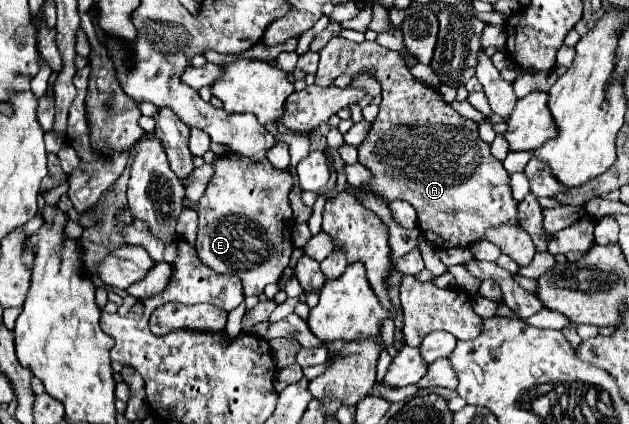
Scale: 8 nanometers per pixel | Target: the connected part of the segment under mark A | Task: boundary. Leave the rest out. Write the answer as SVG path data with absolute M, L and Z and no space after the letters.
M335 37L321 49L319 55L321 55L321 61L315 77L315 85L319 87L331 85L343 73L351 77L369 73L381 85L383 101L379 105L379 115L371 123L371 129L365 141L357 145L359 163L365 165L373 175L373 179L363 185L365 191L373 193L385 203L391 203L397 199L411 203L411 207L417 211L419 231L429 243L433 243L439 249L441 249L439 241L443 245L449 245L449 249L467 247L475 241L481 241L487 227L499 227L505 223L517 225L517 201L511 197L509 175L507 171L503 171L503 163L491 155L489 145L479 139L477 125L461 117L457 111L453 111L441 99L437 89L419 83L409 73L403 59L395 51L389 51L377 45L375 41L353 43L343 37Z

